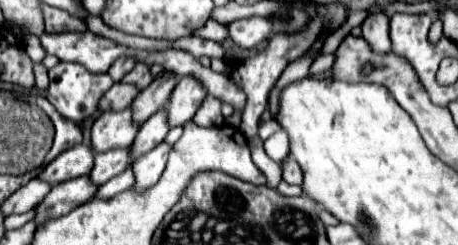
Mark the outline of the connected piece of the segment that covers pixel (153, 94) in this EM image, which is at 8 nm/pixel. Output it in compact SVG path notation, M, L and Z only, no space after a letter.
M159 75L153 79L153 83L145 91L141 91L135 97L135 101L131 103L135 125L141 125L151 115L155 115L159 109L165 109L175 83L177 79L173 75Z

